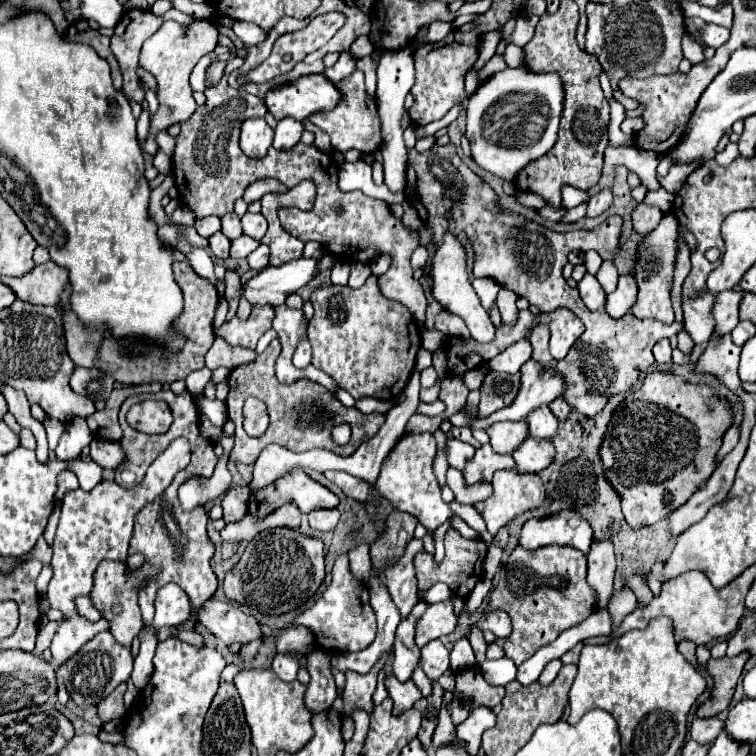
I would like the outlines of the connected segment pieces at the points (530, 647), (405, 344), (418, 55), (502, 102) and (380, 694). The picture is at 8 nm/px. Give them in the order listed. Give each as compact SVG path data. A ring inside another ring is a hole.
M551 544L551 546L537 548L533 552L517 546L511 552L511 556L507 558L507 562L501 566L499 582L491 590L485 610L503 610L503 612L509 614L509 618L513 622L513 632L507 638L503 648L505 648L505 656L511 658L519 666L521 662L531 658L541 646L553 642L563 630L571 628L573 624L583 622L593 612L595 604L597 604L597 594L587 584L587 560L585 560L585 554L577 552L575 548L569 548L569 546Z
M373 274L359 290L333 284L319 286L311 294L311 304L315 308L307 326L307 338L313 346L311 364L333 376L339 388L347 390L355 400L363 396L397 400L421 348L419 326L409 316L409 310L385 298Z
M453 30L441 42L427 44L413 52L415 58L415 84L411 94L415 96L415 104L409 108L409 118L415 126L425 126L433 120L441 120L457 98L465 94L465 74L473 66L479 56L479 38L481 30Z
M527 66L505 68L487 78L467 106L467 140L473 160L487 172L513 180L529 162L547 154L557 142L563 112L563 84L559 74L537 74ZM547 150L547 152L543 152Z
M381 670L379 672L379 680L377 680L376 690L372 697L372 702L374 706L381 704L383 700L388 697L384 683L385 683L385 672Z

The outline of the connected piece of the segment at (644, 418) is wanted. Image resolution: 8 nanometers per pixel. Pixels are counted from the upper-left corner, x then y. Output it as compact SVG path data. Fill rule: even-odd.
M667 370L649 372L641 388L615 408L599 446L605 480L621 498L625 522L631 528L651 526L683 506L717 468L717 452L731 424L731 404L711 386L691 384Z

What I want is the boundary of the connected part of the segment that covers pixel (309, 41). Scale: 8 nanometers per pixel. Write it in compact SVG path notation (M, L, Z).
M327 12L327 14L319 14L315 16L307 28L303 28L301 32L295 32L295 34L283 34L277 38L277 44L273 44L273 50L271 50L271 56L267 60L263 60L259 66L255 66L253 70L245 72L245 74L239 74L237 76L237 82L239 84L247 84L247 82L255 82L255 84L261 84L261 82L269 82L273 76L279 76L279 74L285 74L289 72L301 58L305 58L309 52L321 48L323 44L327 44L329 38L335 36L335 32L345 24L345 16L341 12Z

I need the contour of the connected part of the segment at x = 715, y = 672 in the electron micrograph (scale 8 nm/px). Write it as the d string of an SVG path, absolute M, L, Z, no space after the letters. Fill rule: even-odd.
M741 654L737 658L725 656L719 660L713 660L713 658L709 660L707 672L713 678L713 690L711 690L709 700L705 700L697 708L697 712L695 712L697 718L711 718L711 716L717 716L719 712L729 708L733 692L735 692L737 678L741 676L743 664L747 662L747 658L749 658L749 654Z

